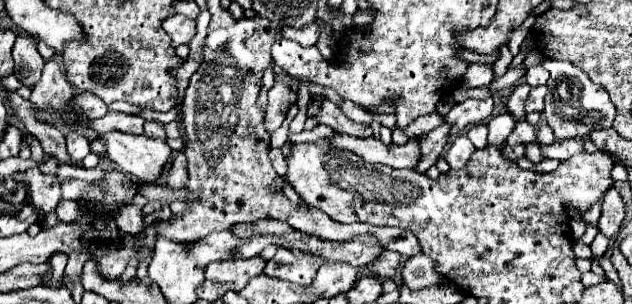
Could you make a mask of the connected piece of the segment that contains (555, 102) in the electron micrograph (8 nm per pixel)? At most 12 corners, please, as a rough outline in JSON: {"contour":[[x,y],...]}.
{"contour":[[569,62],[551,72],[545,118],[557,140],[601,126],[605,88]]}

